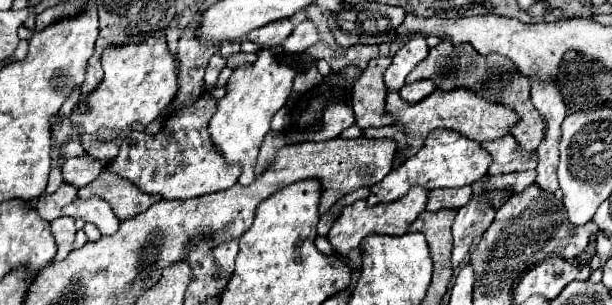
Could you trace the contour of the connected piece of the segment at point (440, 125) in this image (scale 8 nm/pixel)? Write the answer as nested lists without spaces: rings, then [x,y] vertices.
[[[437,89],[429,97],[425,97],[423,101],[415,104],[403,101],[398,92],[389,91],[387,93],[387,113],[393,115],[397,125],[405,127],[409,147],[403,151],[403,157],[413,155],[413,151],[423,145],[423,139],[435,129],[453,129],[453,131],[459,131],[459,133],[467,135],[469,139],[475,139],[481,143],[481,141],[499,139],[499,137],[509,135],[511,127],[515,123],[519,123],[519,117],[517,117],[517,113],[513,113],[513,109],[503,107],[495,101],[487,101],[487,99],[471,93],[471,89],[451,89],[451,91]]]

